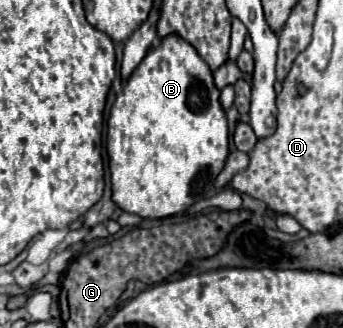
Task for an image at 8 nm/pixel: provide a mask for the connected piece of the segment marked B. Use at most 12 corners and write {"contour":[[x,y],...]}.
{"contour":[[165,37],[107,123],[113,201],[189,209],[219,175],[213,75]]}

